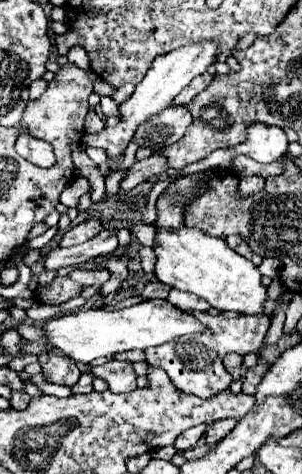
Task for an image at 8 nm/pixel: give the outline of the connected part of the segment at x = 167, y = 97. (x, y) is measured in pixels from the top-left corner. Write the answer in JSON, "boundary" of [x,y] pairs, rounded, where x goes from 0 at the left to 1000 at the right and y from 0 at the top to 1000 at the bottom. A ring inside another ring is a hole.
{"boundary":[[[675,86],[675,91],[656,91],[656,95],[616,95],[616,99],[596,99],[570,112],[550,112],[550,116],[530,116],[510,124],[503,141],[490,146],[483,162],[450,179],[450,192],[411,213],[397,217],[397,247],[391,247],[391,264],[384,268],[351,268],[338,272],[331,281],[311,281],[311,285],[285,285],[278,289],[278,302],[285,306],[305,306],[305,310],[338,310],[358,327],[358,335],[391,335],[411,327],[430,293],[444,289],[450,272],[483,259],[503,243],[523,243],[530,234],[543,234],[550,226],[570,222],[576,205],[656,158],[669,158],[709,129],[715,129],[715,116],[722,116],[722,103],[702,86]]]}

